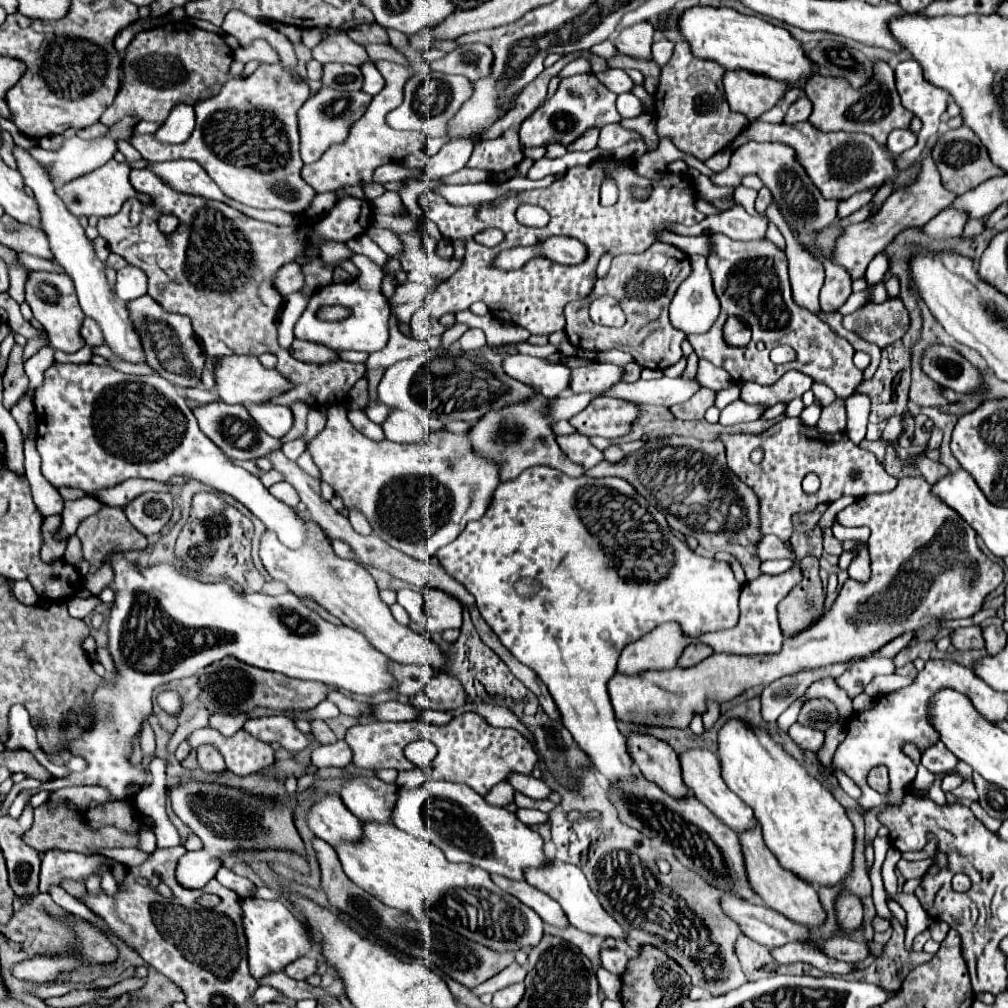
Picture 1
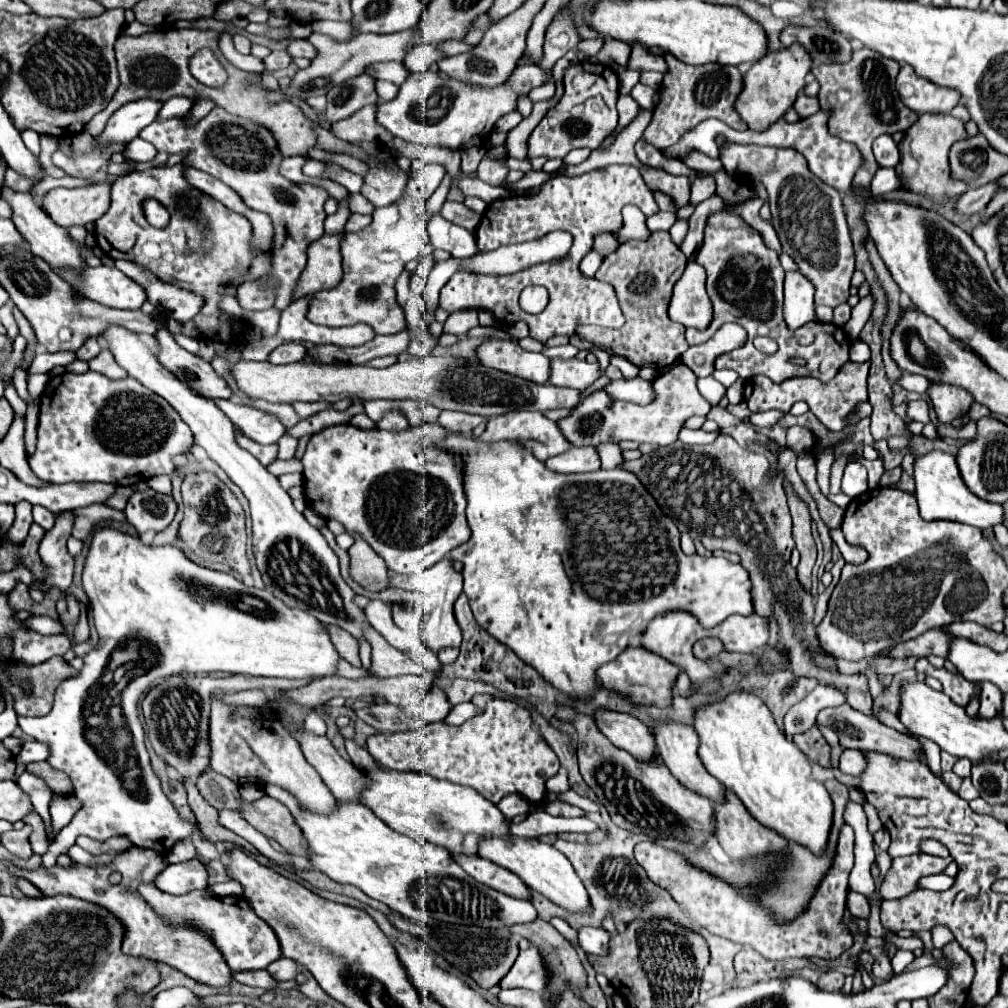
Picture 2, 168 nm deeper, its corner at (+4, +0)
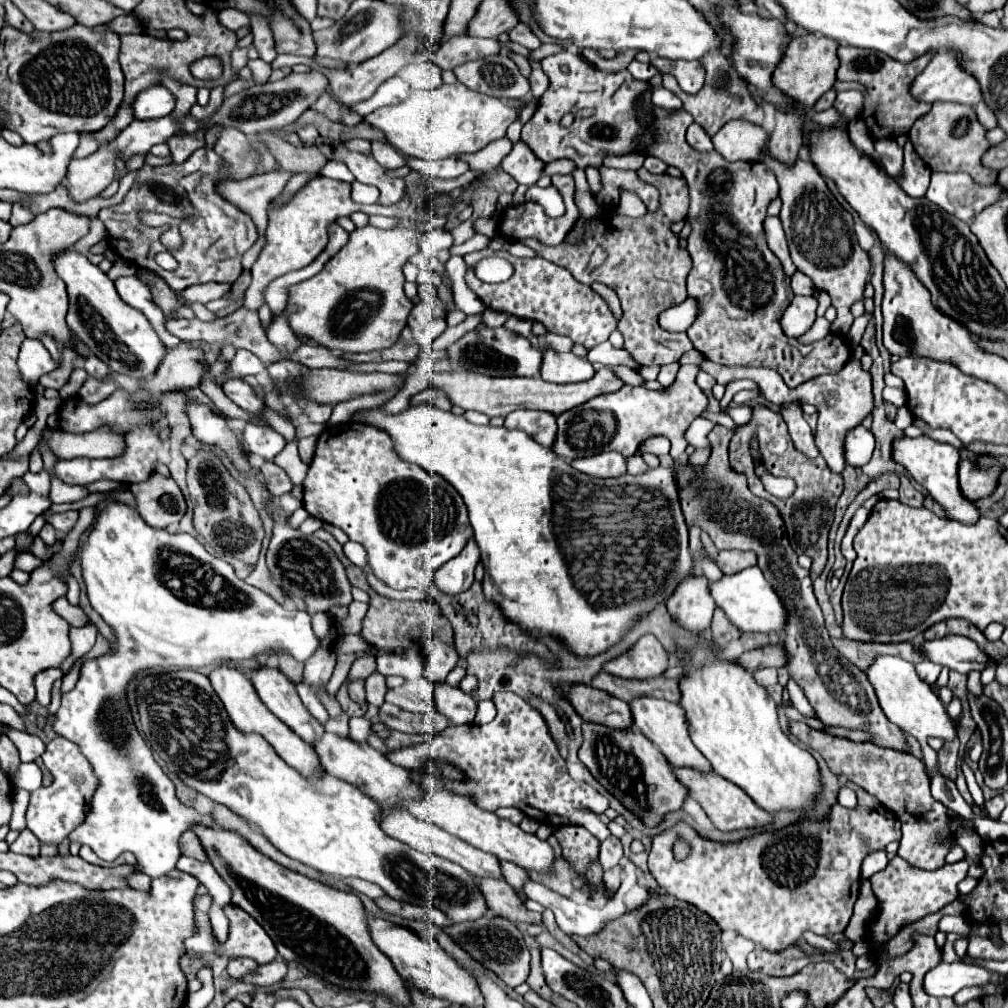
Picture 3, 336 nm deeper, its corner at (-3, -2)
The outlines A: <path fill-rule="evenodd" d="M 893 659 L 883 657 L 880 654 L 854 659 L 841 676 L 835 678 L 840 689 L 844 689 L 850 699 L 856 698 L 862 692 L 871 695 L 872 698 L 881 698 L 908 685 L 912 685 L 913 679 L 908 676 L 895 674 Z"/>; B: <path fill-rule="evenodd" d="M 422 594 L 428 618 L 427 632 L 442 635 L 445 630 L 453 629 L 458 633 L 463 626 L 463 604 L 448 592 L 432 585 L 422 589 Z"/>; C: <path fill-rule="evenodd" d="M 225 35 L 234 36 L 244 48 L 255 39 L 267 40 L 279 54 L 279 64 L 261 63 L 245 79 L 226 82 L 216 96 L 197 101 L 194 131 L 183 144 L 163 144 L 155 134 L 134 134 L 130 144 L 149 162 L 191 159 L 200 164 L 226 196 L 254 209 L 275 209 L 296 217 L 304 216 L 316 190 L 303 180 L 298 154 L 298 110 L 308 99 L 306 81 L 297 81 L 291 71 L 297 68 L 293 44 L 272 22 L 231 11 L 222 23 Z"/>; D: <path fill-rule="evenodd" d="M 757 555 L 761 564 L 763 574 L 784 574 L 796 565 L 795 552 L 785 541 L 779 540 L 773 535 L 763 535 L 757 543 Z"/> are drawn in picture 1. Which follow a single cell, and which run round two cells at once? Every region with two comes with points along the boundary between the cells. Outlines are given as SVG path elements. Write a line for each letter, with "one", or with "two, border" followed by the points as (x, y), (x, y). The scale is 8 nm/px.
A: two, border (893, 673), (876, 675), (864, 687), (864, 691)
B: one
C: one
D: two, border (794, 560), (782, 557), (761, 561)

